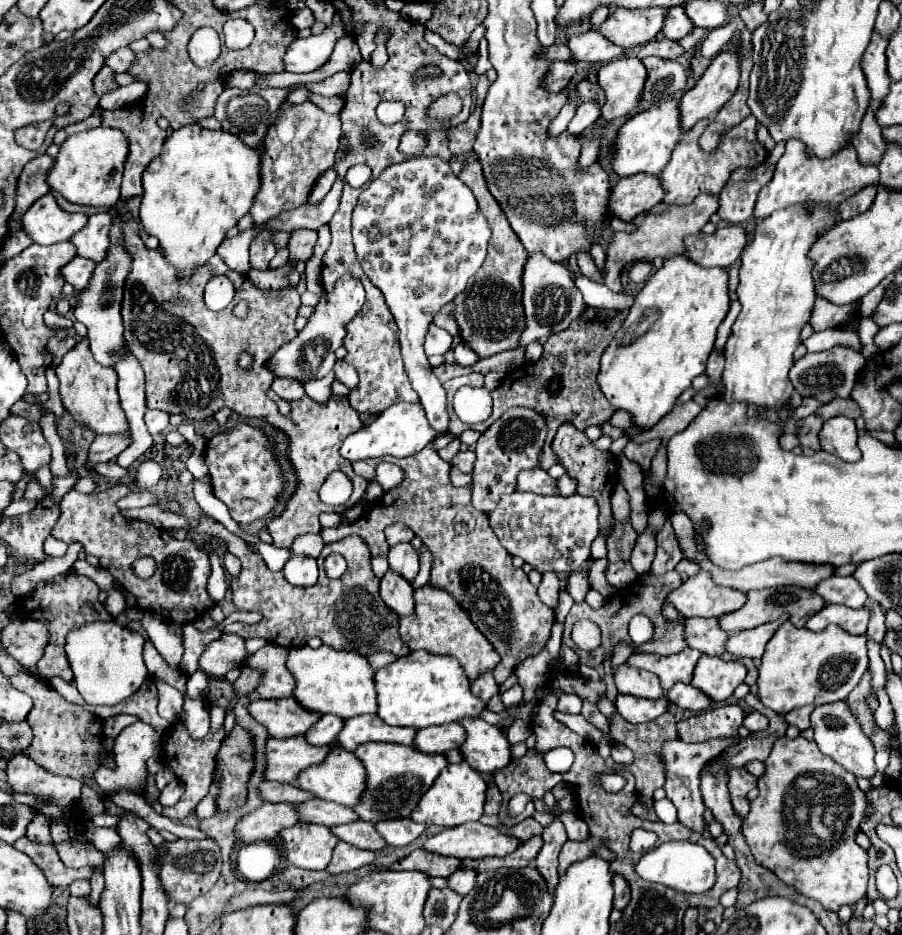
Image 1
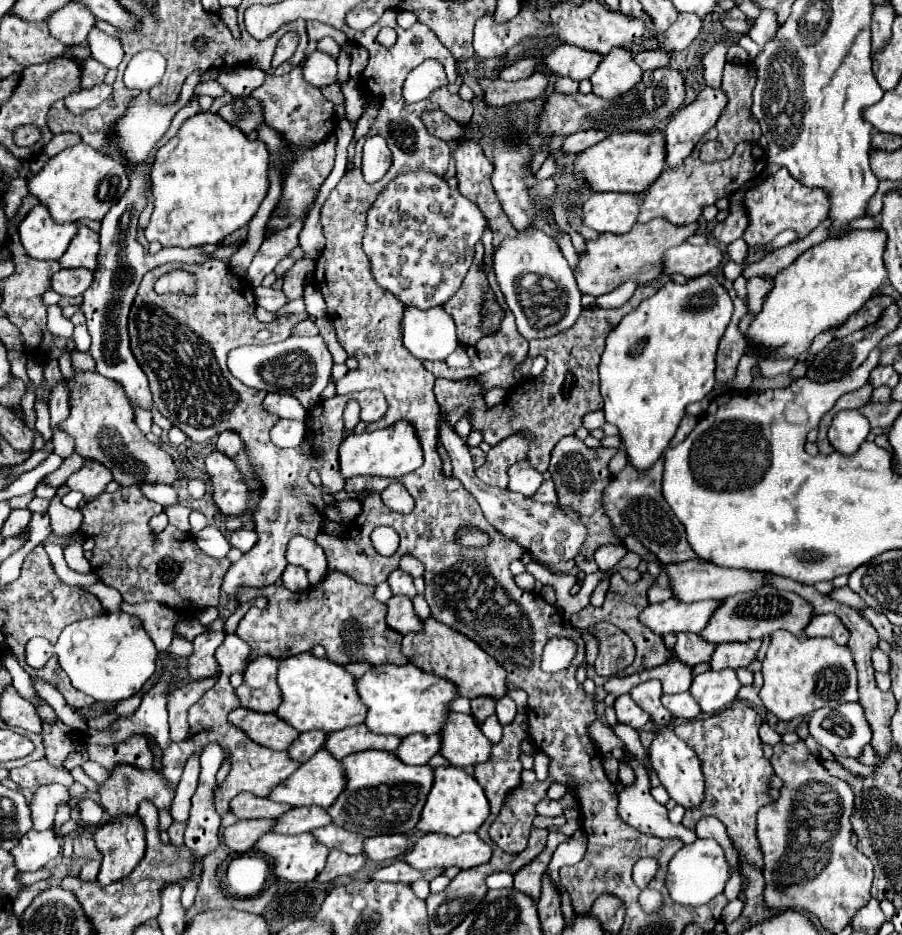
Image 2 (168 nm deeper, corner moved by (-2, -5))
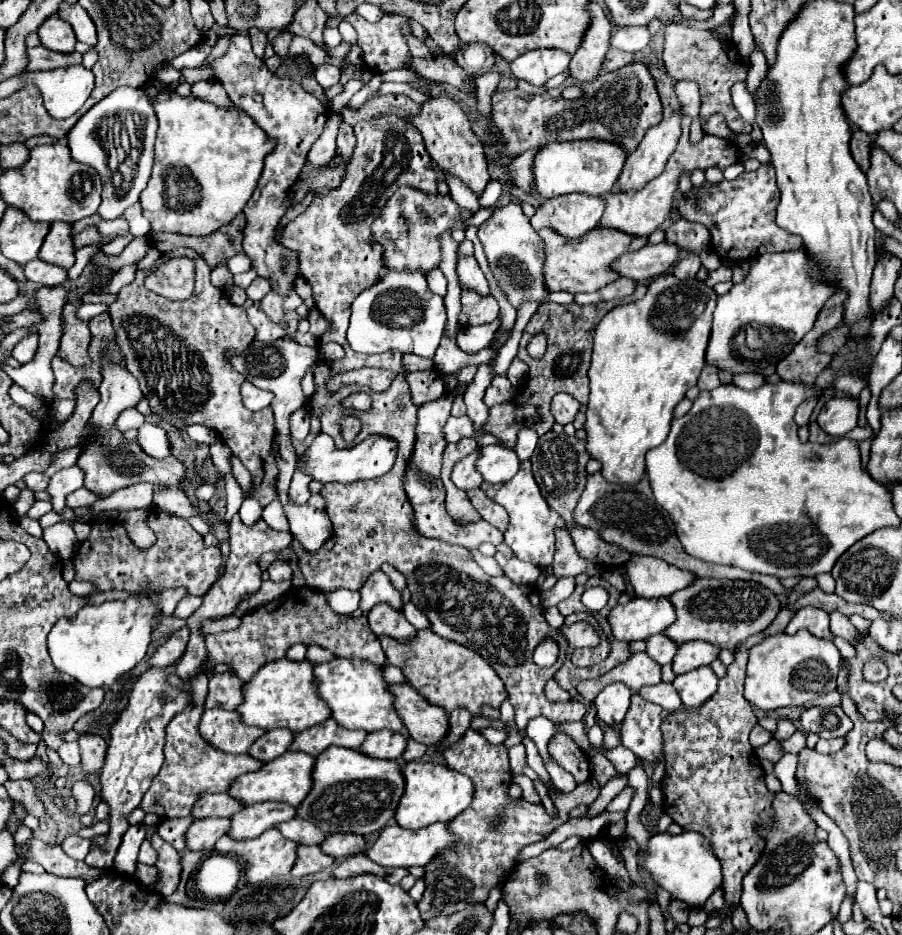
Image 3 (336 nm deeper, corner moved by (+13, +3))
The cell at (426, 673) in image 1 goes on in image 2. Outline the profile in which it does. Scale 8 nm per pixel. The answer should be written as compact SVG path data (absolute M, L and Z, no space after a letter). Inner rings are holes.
M413 664L371 666L357 682L357 694L367 706L365 726L375 734L393 734L405 738L409 734L437 734L445 724L447 702L457 696L455 686L439 676L431 676Z

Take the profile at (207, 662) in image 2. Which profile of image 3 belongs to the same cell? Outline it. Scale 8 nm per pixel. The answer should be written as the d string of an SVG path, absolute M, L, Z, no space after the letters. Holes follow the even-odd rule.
M184 626L184 628L180 628L178 632L174 632L174 634L154 652L154 656L150 658L150 664L152 664L152 666L158 666L158 668L166 668L166 666L176 664L176 662L182 658L184 650L186 650L186 646L188 646L188 640L190 640L190 628Z

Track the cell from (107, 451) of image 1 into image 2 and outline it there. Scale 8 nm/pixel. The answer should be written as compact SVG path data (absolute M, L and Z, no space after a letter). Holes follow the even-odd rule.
M87 460L85 466L77 472L73 472L65 484L71 490L79 490L85 498L95 498L105 490L105 486L111 480L113 480L113 476L107 468L103 468L103 464Z

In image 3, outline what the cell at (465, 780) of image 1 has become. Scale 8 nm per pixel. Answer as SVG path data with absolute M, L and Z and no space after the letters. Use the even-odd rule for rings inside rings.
M408 762L402 768L402 772L406 778L406 788L394 816L402 828L416 830L416 828L430 826L434 822L450 822L472 804L472 796L474 796L472 780L468 780L468 776L456 770L450 770L444 764Z

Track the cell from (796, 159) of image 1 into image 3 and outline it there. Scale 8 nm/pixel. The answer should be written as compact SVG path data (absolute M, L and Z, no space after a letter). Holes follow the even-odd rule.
M762 164L754 172L744 172L734 180L722 180L720 184L704 184L682 198L678 212L690 222L702 222L712 232L712 248L718 256L728 260L748 260L766 252L786 252L802 246L800 236L776 224L776 204L780 192L774 180L772 164Z

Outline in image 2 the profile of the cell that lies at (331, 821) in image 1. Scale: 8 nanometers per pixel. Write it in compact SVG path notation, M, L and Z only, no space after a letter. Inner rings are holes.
M303 806L303 808L291 808L291 812L285 812L275 820L273 832L277 834L303 834L311 832L319 826L331 824L331 816L325 808L317 806Z

